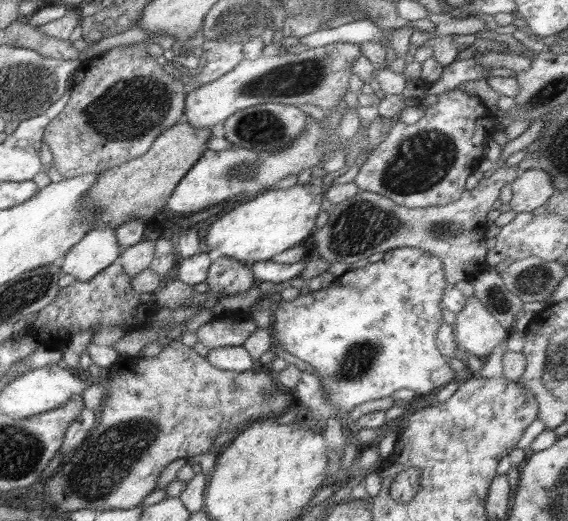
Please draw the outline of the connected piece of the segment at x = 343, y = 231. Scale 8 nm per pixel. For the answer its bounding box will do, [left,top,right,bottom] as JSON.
[312,166,518,286]

